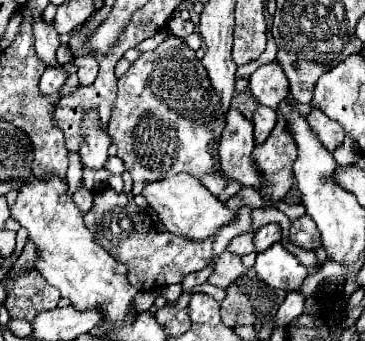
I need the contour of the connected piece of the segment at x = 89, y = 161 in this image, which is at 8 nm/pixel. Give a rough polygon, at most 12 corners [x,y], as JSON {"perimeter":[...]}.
{"perimeter":[[95,110],[81,122],[83,166],[101,170],[111,138]]}

